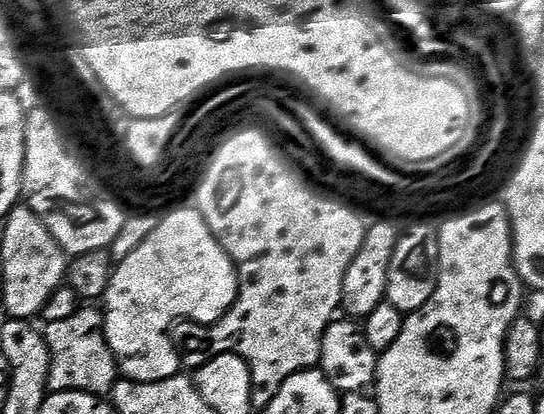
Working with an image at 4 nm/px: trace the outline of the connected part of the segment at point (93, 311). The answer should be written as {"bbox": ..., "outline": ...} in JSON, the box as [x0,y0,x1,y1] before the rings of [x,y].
{"bbox":[45,306,121,397],"outline":[[[80,306],[73,317],[46,324],[45,334],[51,358],[47,386],[52,392],[80,391],[100,397],[110,396],[121,372],[113,349],[109,349],[109,341],[103,331],[103,312],[98,306]]]}

